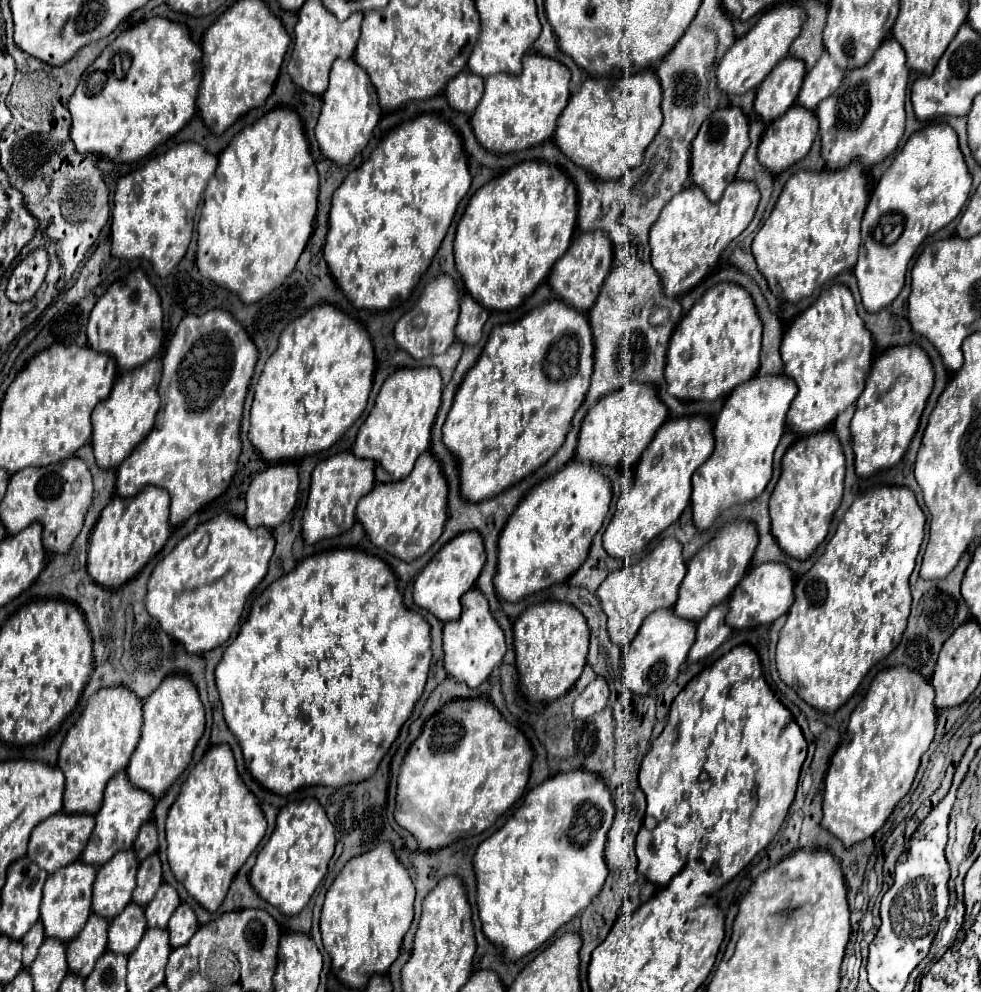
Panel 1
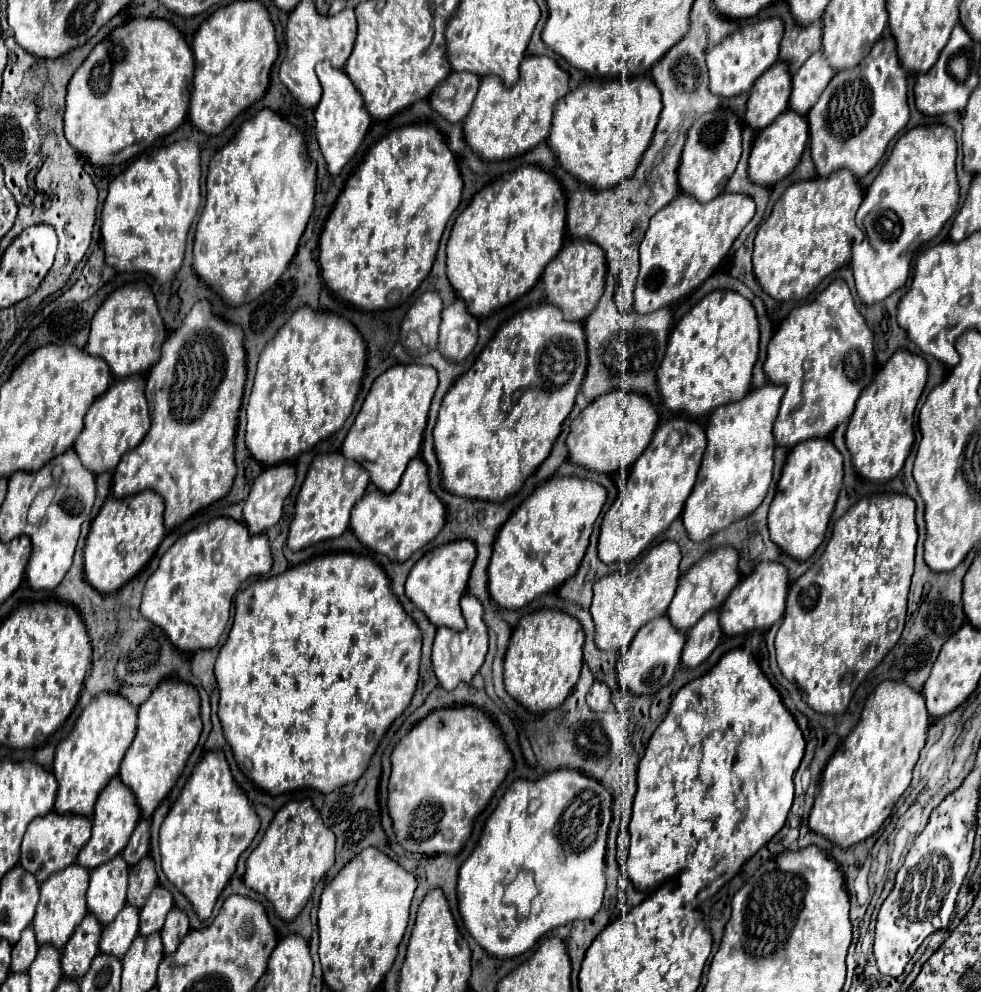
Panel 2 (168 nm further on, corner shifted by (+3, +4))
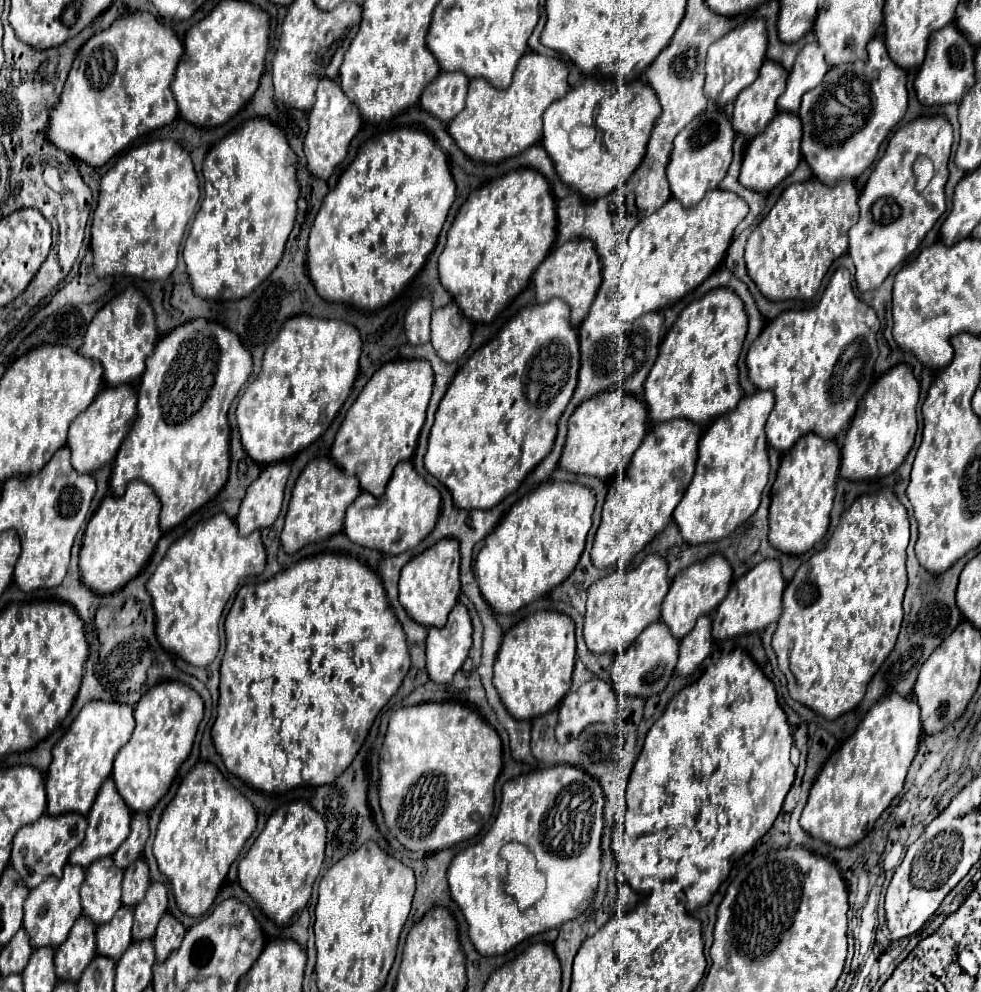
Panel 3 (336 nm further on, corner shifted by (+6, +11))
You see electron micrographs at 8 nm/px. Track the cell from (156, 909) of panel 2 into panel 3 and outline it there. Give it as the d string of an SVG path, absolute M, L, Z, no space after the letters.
M151 883L143 901L135 907L135 923L132 927L132 937L151 939L155 935L157 923L161 915L167 911L167 889L163 883Z

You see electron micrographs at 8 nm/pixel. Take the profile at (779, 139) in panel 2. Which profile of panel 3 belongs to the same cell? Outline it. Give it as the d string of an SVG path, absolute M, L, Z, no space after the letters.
M777 113L773 121L765 127L765 133L759 133L753 137L753 141L747 145L745 157L743 157L743 167L739 175L739 183L747 189L767 193L771 191L777 183L781 183L793 169L797 167L801 159L801 117L797 113Z

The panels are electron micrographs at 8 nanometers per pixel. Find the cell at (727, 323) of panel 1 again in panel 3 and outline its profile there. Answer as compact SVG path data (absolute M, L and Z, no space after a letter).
M713 289L705 297L693 301L681 311L681 315L677 317L677 321L661 342L661 353L645 381L645 403L649 407L649 417L653 421L685 417L689 421L695 421L697 425L705 425L713 417L735 409L743 395L739 385L737 361L743 349L747 321L749 319L745 317L745 305L741 305L741 299L729 289Z

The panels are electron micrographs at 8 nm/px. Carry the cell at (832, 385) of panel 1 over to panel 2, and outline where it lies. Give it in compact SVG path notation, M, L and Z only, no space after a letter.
M842 278L834 280L810 304L798 306L786 316L786 320L780 324L780 328L776 330L776 334L768 344L764 372L770 384L786 386L778 418L774 422L774 440L778 446L792 448L798 442L804 442L814 436L828 438L832 436L838 424L842 424L852 416L858 396L872 382L876 374L876 358L874 358L874 336L864 316L856 310L850 288Z

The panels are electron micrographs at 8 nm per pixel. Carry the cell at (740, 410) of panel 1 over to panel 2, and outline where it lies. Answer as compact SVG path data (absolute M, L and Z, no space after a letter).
M766 384L748 392L744 400L716 408L716 412L710 414L706 426L708 446L696 486L682 512L684 528L694 542L702 542L732 522L750 516L762 504L772 480L772 454L776 448L772 424L778 416L782 396L784 386Z

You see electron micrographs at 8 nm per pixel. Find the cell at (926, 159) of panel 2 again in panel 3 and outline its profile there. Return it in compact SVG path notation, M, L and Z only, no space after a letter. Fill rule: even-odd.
M917 117L895 131L875 171L871 173L861 197L861 219L849 231L849 255L855 263L855 281L861 293L875 291L887 275L921 245L923 237L931 231L935 221L945 213L945 183L949 179L949 155L953 145L953 129L947 117ZM917 157L933 161L935 175L923 191L915 189L913 165Z

